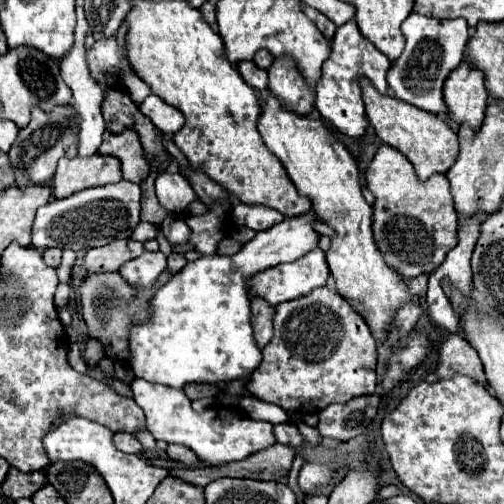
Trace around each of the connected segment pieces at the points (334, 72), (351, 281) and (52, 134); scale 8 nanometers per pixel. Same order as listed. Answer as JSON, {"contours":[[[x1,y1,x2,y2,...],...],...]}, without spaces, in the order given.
{"contours":[[[355,19,347,21,345,25,341,25,335,31,335,37,333,37,331,43,333,43,331,45,331,55,323,63,323,77,321,77,321,81,319,81,317,89,315,89,315,95,317,95,315,107,341,133,359,139,359,137,365,135,367,123,365,123,365,107,363,107,363,101,361,101,361,89,359,89,357,79,361,75,365,75,365,77,369,77,373,81,373,85,381,93,387,93,385,75,387,75,391,63,389,63,389,59,381,51,375,49,375,45,371,45,361,35,361,31,357,29]],[[269,97,269,101,261,105,259,133,267,149,283,163,299,195,311,199,315,217,333,229,325,259,335,279,337,293,365,319,373,339,377,343,385,341,393,315,407,303,419,301,419,297,409,291,403,275,399,275,393,267,387,267,385,257,375,243,373,209,361,193,363,185,355,157,319,117,307,115,307,119,299,119,299,115,283,111,283,107,279,107,279,99,275,97]],[[71,105,67,107,57,107,55,111,51,111,51,115,47,115,45,111,35,109,31,123,27,127,23,127,15,139,15,145,9,149,9,161,11,167,15,171,15,185,19,189,25,189,27,185,43,185,49,183,55,175,55,167,57,161,61,157,75,157,75,109]]]}

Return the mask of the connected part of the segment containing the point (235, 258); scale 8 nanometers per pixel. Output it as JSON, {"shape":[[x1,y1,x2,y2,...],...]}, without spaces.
{"shape":[[291,217,273,225,267,231,259,231,249,243,245,243,235,255,205,255,189,261,179,273,175,273,165,285,157,287,149,301,149,319,143,323,133,323,129,329,129,367,135,377,149,383,159,383,173,389,183,389,191,383,225,385,237,379,247,379,263,361,261,349,255,343,251,327,251,307,247,295,247,279,259,271,275,265,295,261,311,247,317,247,317,233,311,227,315,217]]}

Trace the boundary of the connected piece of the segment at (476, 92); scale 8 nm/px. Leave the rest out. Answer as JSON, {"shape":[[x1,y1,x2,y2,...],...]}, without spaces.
{"shape":[[463,59,463,63,447,77,443,99,451,123,467,123,473,131,479,131,489,103,481,71,469,67]]}

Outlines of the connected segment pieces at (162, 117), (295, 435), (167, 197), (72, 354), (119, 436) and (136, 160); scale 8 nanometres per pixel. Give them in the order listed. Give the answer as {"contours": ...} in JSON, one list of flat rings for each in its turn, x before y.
{"contours":[[[149,95,149,97,139,105,139,109,141,109,141,113,147,115,165,135,177,133,177,131,183,127,183,123,185,123,181,111,175,109,175,107,171,107,171,105,167,105,167,103,165,103,163,99,159,99,157,95]],[[279,423,279,425,273,425,273,435,275,435,275,439,279,443,287,443,291,447,299,447,301,441,303,441,295,423]],[[159,173,155,189,159,205,165,211,185,211,187,205,197,199,189,181,181,173]],[[71,343,71,345,69,345,67,361,69,361,69,365,71,365,75,371,79,371,79,373,87,373,87,363,85,363,85,359,81,357,81,349,79,349,77,343]],[[115,433,113,437,113,443,119,451,123,453,135,453,135,455,141,455,143,453,143,445,137,441,135,435,131,433]],[[131,131,123,135,107,135,97,151,99,155,113,155,121,161,123,179,141,183,149,175,147,161,143,159,143,149,139,147,139,139,131,135]]]}

